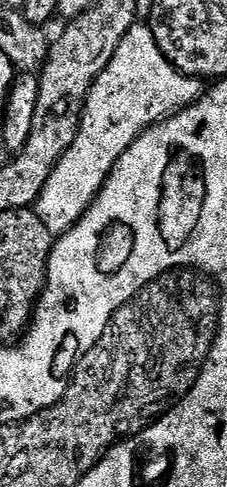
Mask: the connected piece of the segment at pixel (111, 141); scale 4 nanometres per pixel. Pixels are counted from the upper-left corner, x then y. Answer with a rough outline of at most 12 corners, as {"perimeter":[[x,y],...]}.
{"perimeter":[[148,24],[123,35],[35,212],[87,211],[144,129],[203,96]]}

